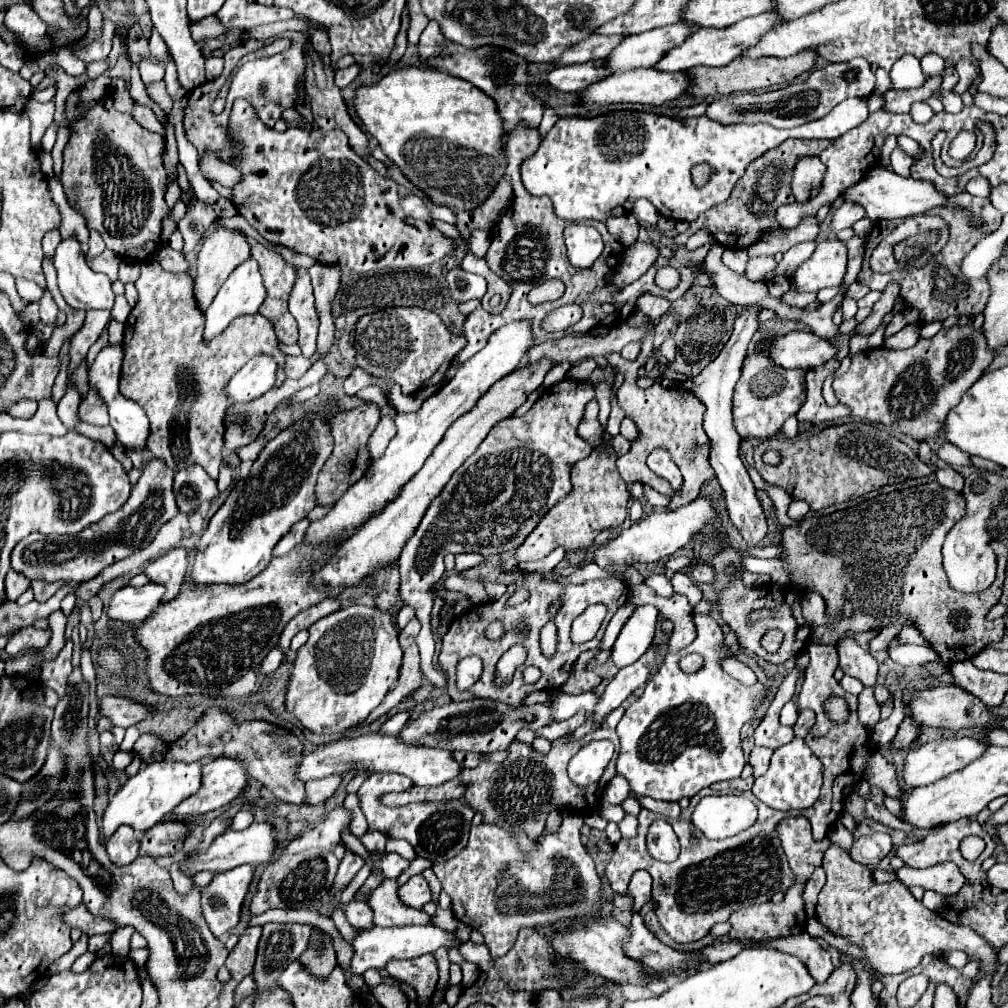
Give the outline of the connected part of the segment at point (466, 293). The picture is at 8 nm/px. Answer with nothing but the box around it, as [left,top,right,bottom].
[447,268,487,302]

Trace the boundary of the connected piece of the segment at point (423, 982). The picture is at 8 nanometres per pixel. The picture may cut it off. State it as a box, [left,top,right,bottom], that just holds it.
[387,954,437,1004]

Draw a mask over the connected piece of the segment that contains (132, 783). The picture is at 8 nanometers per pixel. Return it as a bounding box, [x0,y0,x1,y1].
[101,762,201,842]

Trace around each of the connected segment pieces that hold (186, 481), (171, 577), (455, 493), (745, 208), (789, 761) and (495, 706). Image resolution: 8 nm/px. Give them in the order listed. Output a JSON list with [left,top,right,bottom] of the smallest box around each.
[[173,466,219,512],[145,548,189,602],[399,378,595,690],[675,138,831,248],[751,738,823,810],[397,700,533,752]]

